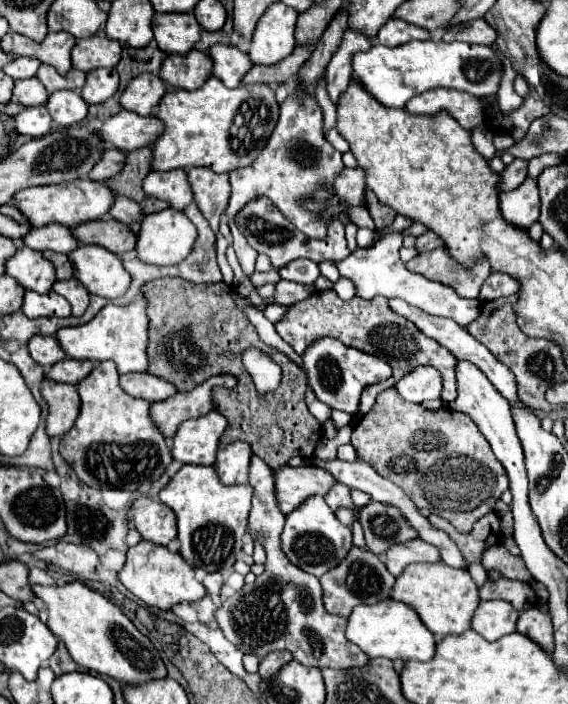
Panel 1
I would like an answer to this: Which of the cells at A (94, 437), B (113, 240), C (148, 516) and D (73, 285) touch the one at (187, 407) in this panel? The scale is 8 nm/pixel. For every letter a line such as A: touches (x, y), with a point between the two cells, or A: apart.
A: touches (157, 424)
B: apart
C: apart
D: apart

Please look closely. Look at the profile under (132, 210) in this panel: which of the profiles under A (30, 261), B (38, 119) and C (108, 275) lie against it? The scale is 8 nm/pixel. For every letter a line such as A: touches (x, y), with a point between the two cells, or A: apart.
A: apart
B: apart
C: apart

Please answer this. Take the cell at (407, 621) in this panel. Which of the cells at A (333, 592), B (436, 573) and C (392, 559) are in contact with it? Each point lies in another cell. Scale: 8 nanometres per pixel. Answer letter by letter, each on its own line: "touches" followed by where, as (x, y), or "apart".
A: touches (367, 604)
B: touches (417, 615)
C: apart

